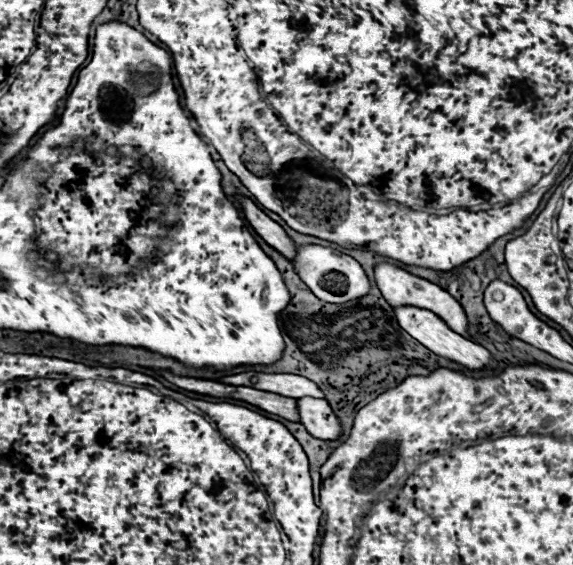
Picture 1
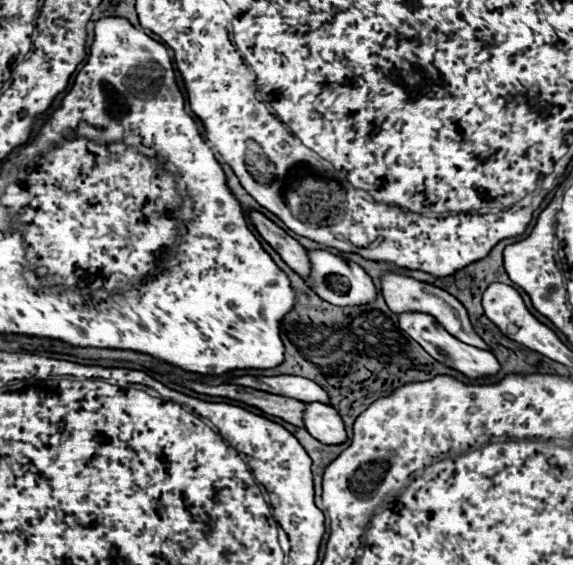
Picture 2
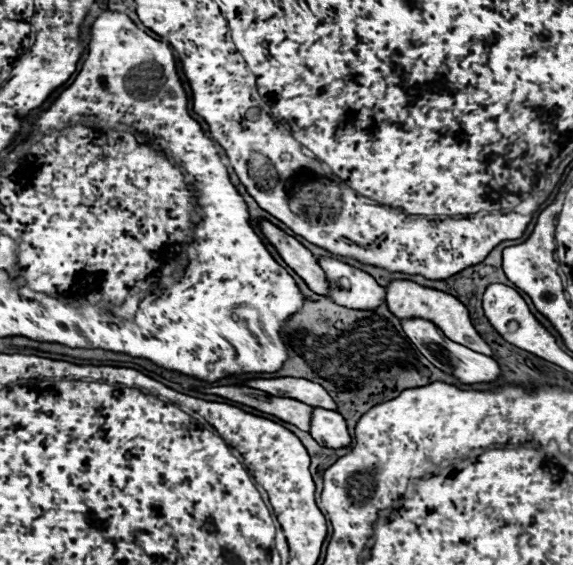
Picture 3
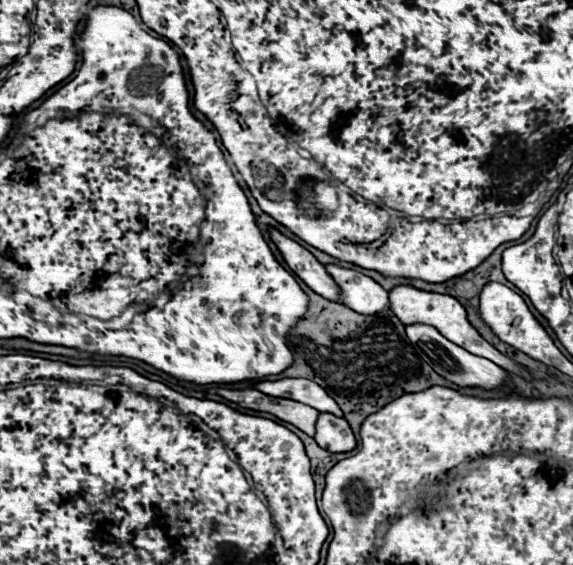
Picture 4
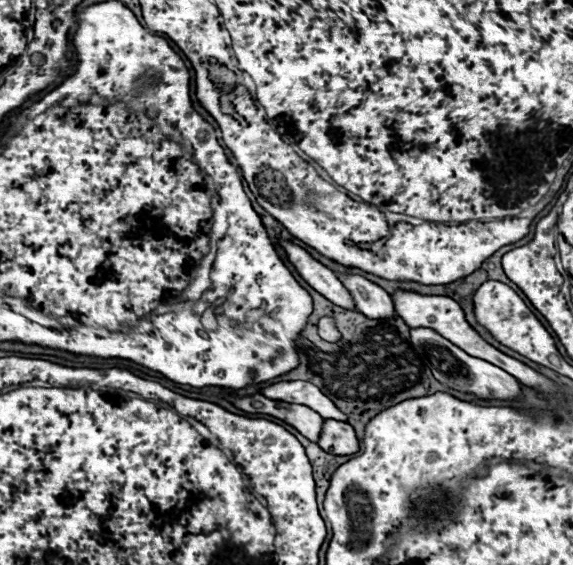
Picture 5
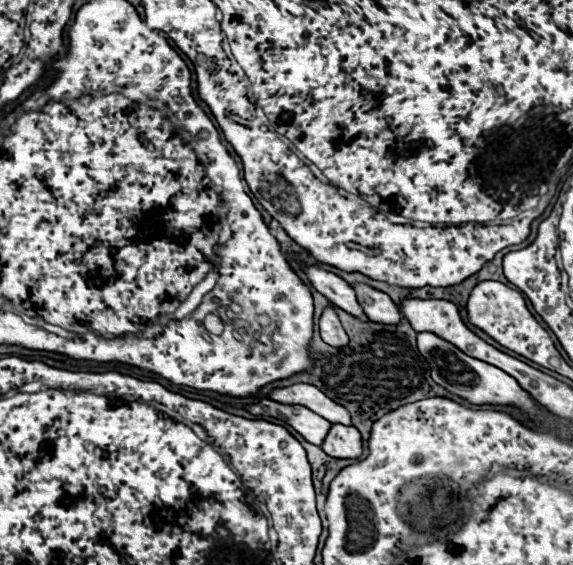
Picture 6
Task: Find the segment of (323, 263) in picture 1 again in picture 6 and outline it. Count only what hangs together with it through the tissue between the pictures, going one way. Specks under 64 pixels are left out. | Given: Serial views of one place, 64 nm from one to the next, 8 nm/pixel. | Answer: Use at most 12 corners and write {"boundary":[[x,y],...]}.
{"boundary":[[350,284],[372,322],[398,324],[400,310],[388,294]]}

